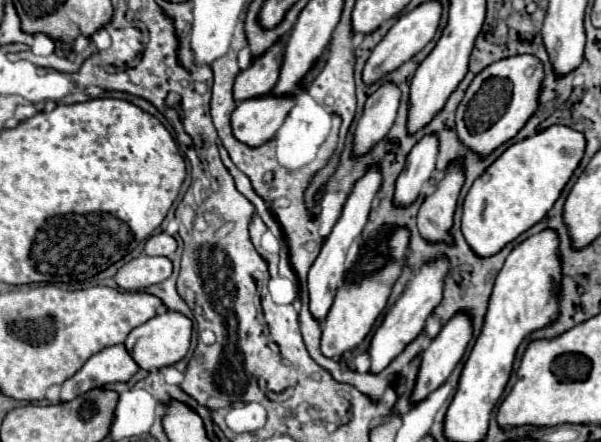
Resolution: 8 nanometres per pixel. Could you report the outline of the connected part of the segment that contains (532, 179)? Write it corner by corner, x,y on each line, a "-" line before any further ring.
553,125
533,137
513,143
475,179
463,203
461,231
477,257
493,257
523,231
539,223
553,207
585,151
585,137
563,125

